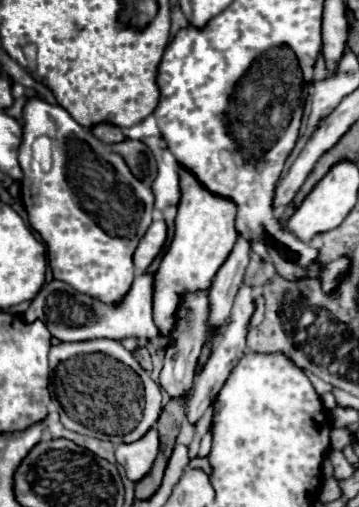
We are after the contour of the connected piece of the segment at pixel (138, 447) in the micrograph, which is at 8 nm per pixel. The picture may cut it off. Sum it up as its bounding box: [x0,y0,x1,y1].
[116,427,158,481]

